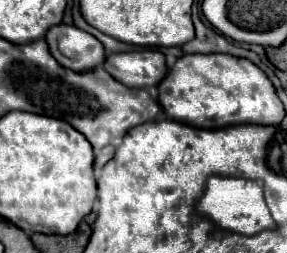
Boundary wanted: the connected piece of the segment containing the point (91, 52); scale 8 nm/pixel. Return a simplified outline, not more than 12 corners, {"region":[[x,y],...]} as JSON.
{"region":[[66,23],[46,31],[52,57],[72,71],[104,57],[96,37]]}

